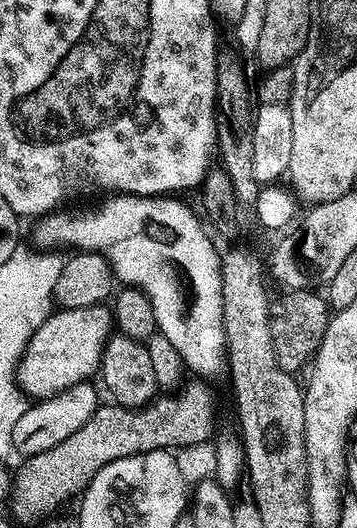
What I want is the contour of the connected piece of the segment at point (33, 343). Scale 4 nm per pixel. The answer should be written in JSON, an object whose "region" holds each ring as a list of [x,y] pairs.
{"region":[[[100,303],[54,310],[30,337],[17,367],[17,381],[22,391],[30,400],[36,401],[76,383],[92,380],[98,374],[105,342],[114,327],[112,310]]]}

